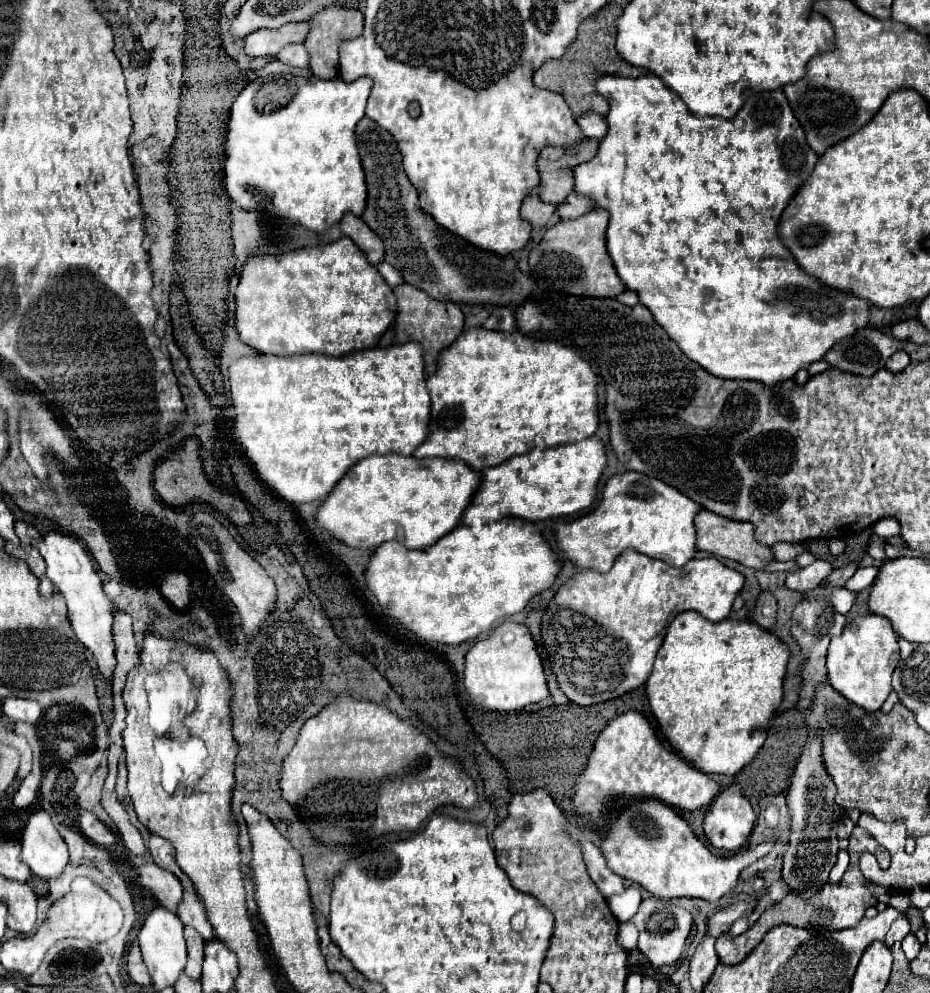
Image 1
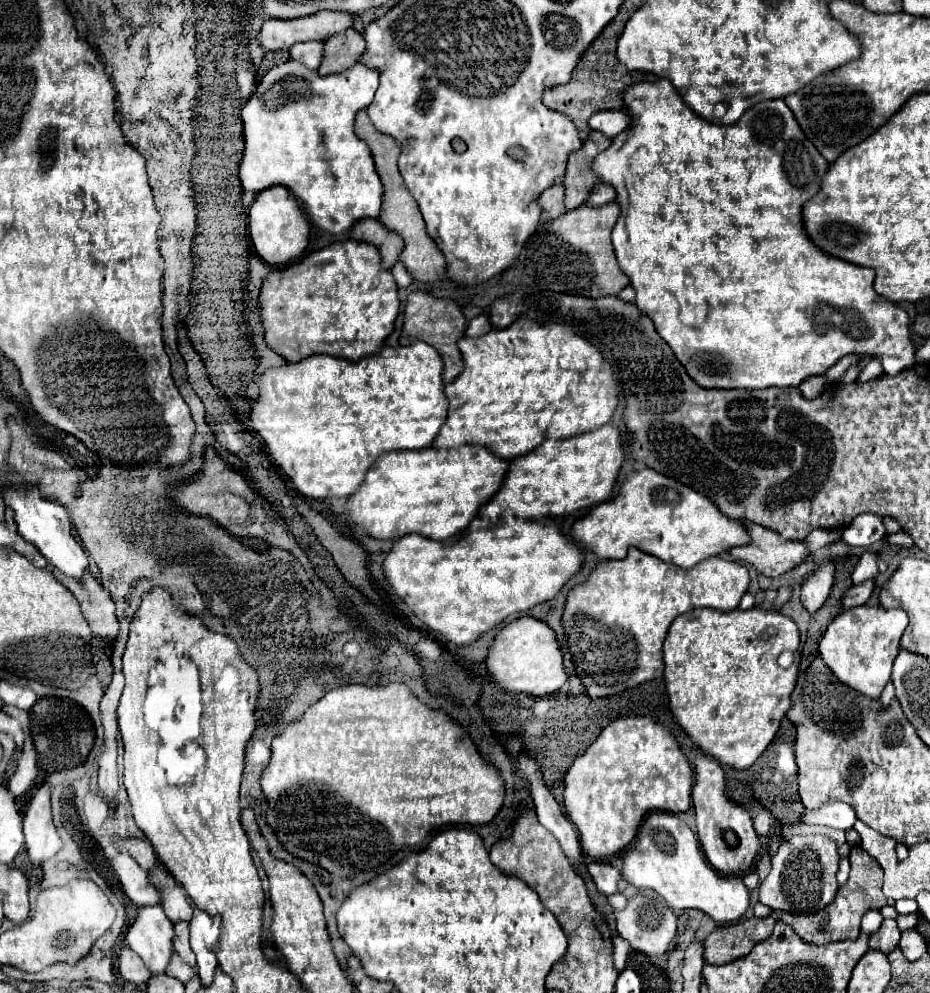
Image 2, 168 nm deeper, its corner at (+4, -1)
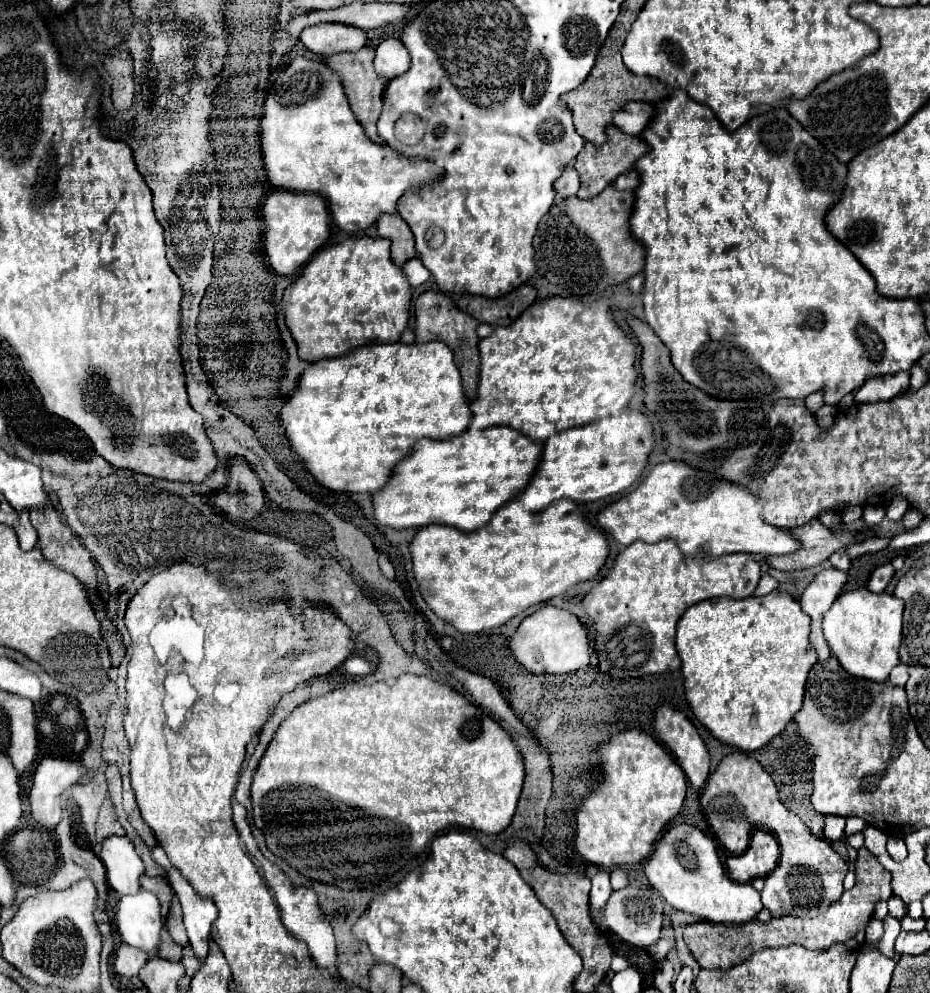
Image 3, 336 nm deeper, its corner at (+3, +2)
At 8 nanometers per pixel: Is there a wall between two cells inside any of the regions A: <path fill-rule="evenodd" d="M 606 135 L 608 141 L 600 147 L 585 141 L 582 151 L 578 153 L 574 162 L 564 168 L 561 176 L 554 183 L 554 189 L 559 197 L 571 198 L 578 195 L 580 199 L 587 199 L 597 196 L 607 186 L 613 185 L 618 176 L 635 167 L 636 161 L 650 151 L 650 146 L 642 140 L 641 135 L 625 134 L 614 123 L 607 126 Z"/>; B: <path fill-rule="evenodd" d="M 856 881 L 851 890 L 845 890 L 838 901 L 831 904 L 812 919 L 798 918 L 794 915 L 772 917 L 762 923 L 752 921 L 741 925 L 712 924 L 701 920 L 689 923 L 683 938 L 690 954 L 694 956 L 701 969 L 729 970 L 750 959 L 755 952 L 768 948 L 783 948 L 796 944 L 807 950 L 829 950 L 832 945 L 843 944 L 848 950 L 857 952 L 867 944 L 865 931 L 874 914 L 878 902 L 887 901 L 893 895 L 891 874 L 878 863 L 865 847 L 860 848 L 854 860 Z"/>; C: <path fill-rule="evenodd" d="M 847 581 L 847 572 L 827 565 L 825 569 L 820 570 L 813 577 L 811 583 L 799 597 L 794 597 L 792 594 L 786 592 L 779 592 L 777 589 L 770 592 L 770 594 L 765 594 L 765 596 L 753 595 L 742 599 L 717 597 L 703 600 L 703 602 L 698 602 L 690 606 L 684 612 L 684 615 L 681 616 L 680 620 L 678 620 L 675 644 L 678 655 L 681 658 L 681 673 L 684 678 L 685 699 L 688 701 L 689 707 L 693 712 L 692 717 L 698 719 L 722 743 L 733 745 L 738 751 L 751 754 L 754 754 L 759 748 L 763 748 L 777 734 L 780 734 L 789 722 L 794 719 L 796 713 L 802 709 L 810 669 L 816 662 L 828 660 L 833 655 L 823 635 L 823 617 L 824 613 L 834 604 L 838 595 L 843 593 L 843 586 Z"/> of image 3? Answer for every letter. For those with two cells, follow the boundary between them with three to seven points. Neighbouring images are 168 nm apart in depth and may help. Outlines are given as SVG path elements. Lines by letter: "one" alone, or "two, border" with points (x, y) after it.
A: two, border (572, 164), (578, 172), (580, 181), (577, 194)
B: one
C: two, border (798, 597), (801, 609), (810, 619), (808, 638), (816, 652), (818, 661)

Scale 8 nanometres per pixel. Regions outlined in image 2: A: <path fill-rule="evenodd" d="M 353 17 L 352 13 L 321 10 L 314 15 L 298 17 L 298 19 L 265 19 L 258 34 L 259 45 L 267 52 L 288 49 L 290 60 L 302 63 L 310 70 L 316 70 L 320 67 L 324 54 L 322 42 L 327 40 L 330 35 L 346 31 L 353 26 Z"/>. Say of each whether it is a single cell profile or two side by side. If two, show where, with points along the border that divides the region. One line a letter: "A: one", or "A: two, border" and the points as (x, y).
A: two, border (321, 42), (319, 40), (295, 42), (287, 48)

